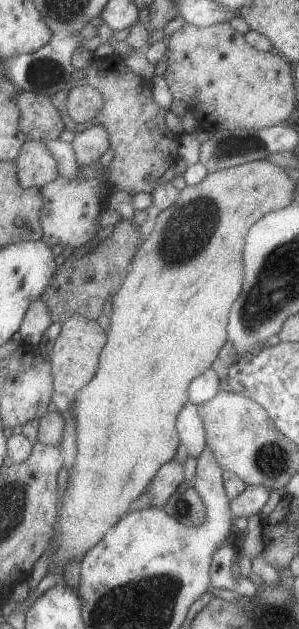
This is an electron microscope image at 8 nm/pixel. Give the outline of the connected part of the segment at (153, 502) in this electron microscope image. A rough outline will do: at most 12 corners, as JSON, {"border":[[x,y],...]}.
{"border":[[174,458],[148,483],[150,507],[162,507],[184,479]]}

